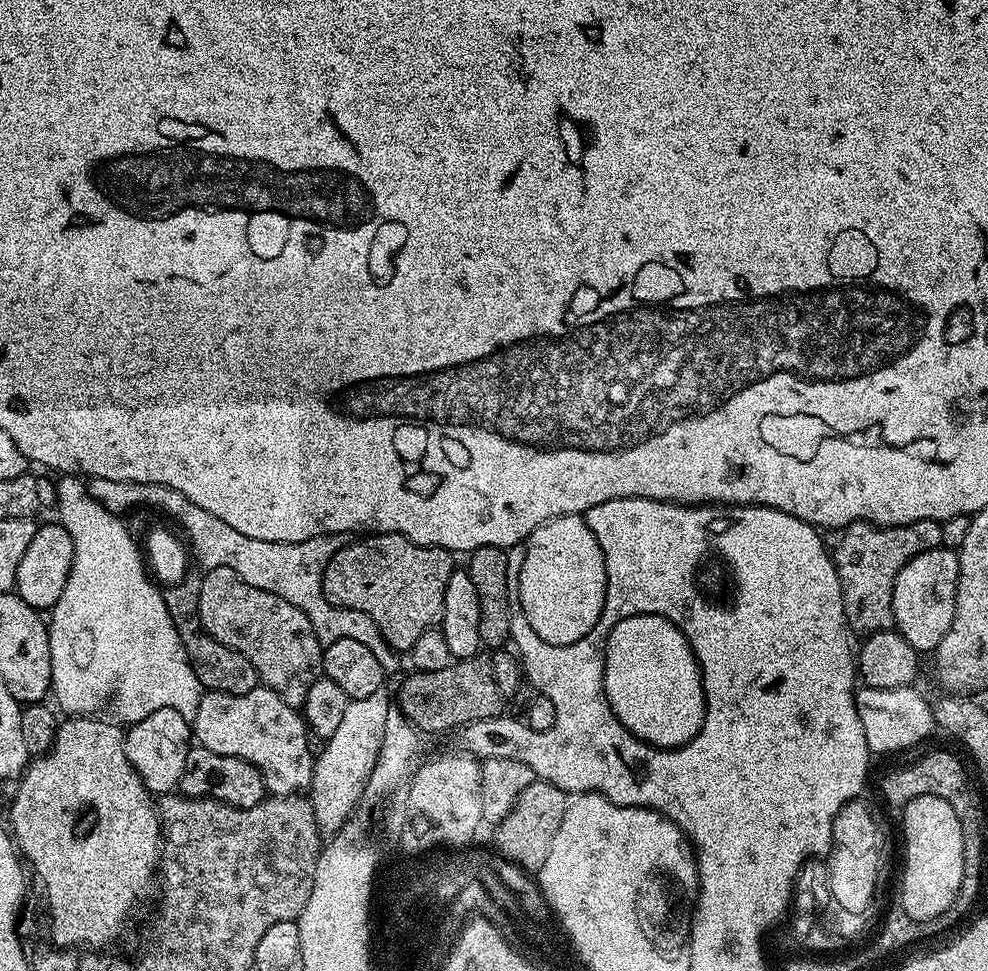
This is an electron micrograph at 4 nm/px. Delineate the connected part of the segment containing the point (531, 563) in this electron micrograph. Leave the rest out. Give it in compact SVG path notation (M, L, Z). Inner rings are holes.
M576 513L555 516L536 527L524 543L519 602L531 629L551 645L566 646L591 635L605 606L605 556L589 524Z

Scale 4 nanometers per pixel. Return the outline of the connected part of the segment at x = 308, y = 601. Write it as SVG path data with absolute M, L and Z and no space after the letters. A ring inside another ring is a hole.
M91 477L86 484L88 493L106 510L117 514L125 514L131 508L157 508L165 512L174 523L180 524L186 537L187 547L191 555L201 564L201 569L229 568L242 578L242 582L250 582L250 586L258 586L258 590L270 590L270 594L278 594L278 598L286 598L290 606L298 606L306 618L314 626L316 636L321 645L327 646L338 642L338 638L354 638L354 642L362 642L362 646L370 646L374 650L374 658L382 662L385 674L392 674L400 668L401 657L382 638L378 626L366 614L353 608L339 608L326 598L324 593L324 571L338 550L342 550L350 542L342 532L315 536L306 542L283 544L282 542L258 542L258 538L246 538L246 534L238 534L234 526L226 526L222 518L214 518L210 510L202 510L202 506L194 506L186 494L178 490L170 490L161 484L139 484L125 480Z

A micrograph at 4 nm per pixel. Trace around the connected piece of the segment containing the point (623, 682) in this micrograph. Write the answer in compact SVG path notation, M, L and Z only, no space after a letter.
M632 615L606 634L603 688L615 717L641 743L680 748L693 740L705 722L705 694L689 640L662 615Z

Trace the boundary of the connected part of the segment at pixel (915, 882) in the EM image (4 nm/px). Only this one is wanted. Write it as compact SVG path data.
M922 794L909 800L902 809L902 815L904 815L904 877L900 880L898 904L912 920L935 922L939 915L951 908L962 886L964 873L962 822L958 814L954 814L954 806L950 806L946 798L938 798L934 794Z

